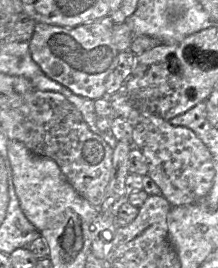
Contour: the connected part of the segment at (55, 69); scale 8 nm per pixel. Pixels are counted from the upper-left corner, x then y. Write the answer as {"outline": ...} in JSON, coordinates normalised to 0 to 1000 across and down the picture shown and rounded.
{"outline":[[[505,63],[349,101],[165,86],[128,157],[142,220],[216,291],[280,313],[335,351],[417,373],[468,366],[482,351],[482,287],[514,269],[541,198],[514,153],[518,90]]]}

